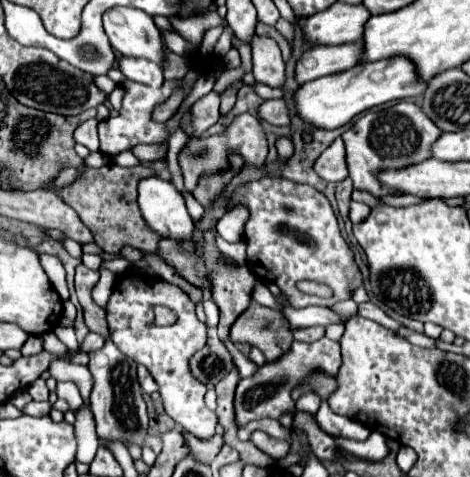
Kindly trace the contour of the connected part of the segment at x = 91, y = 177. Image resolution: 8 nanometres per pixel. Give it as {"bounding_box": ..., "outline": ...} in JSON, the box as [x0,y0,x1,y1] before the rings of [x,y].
{"bounding_box":[58,163,202,303],"outline":[[[108,163],[100,169],[86,169],[84,175],[80,179],[76,179],[70,187],[58,191],[58,195],[80,215],[80,219],[84,221],[84,225],[94,233],[94,243],[106,251],[106,253],[118,253],[122,247],[130,245],[130,247],[136,247],[140,251],[146,253],[144,261],[148,261],[148,265],[152,267],[152,271],[170,281],[170,283],[176,283],[180,285],[188,297],[192,299],[192,303],[200,303],[202,301],[202,289],[190,285],[184,277],[180,277],[176,273],[174,267],[170,267],[158,253],[158,233],[152,231],[142,213],[140,213],[140,207],[136,203],[136,189],[138,189],[138,181],[140,179],[146,179],[146,177],[154,177],[156,171],[152,167],[144,167],[144,165],[138,165],[138,167],[120,167],[116,163]]]}

